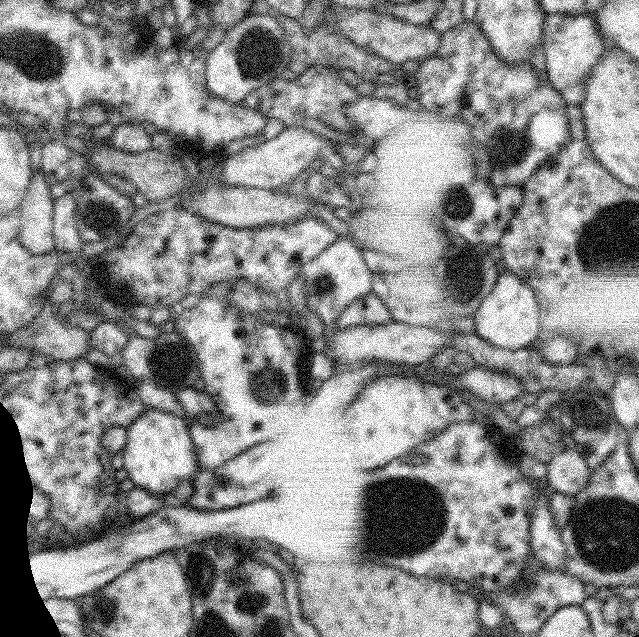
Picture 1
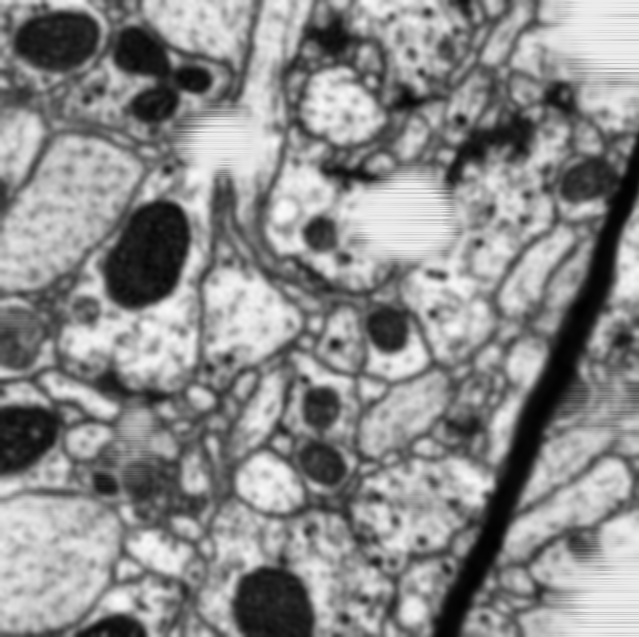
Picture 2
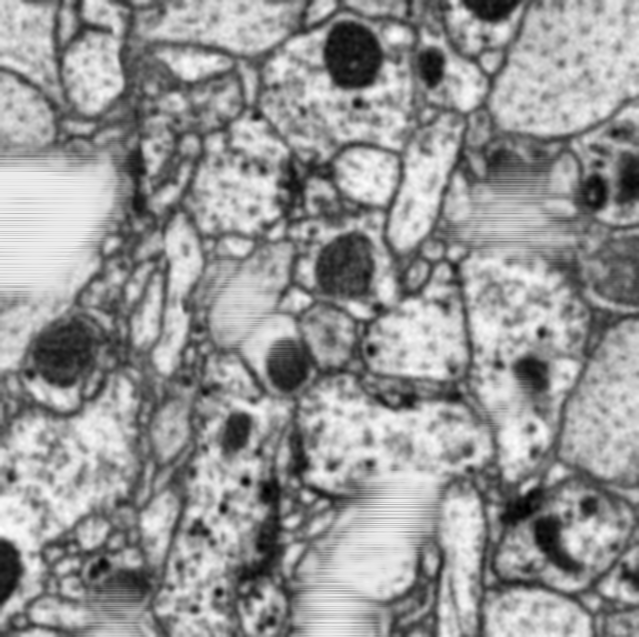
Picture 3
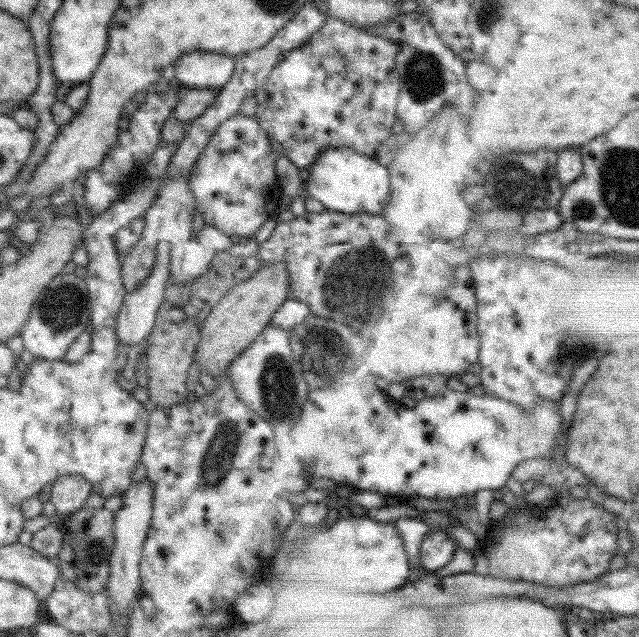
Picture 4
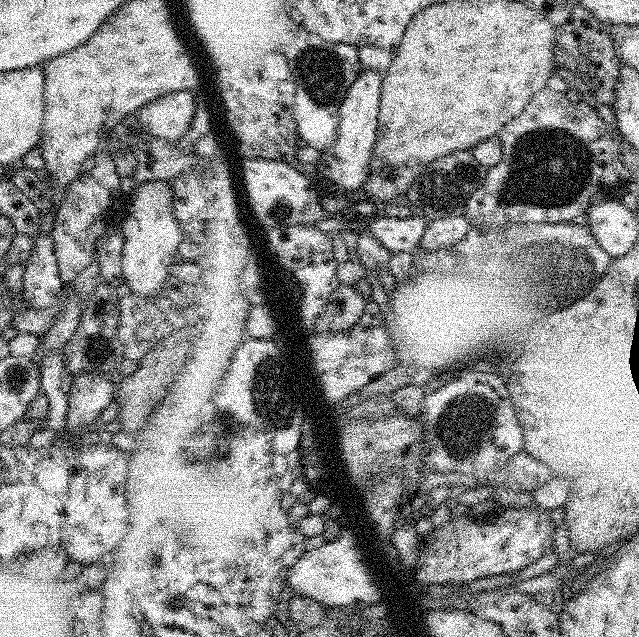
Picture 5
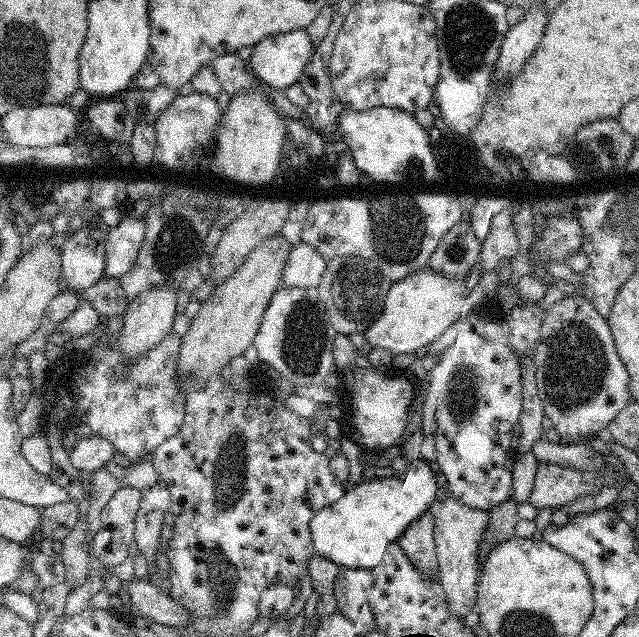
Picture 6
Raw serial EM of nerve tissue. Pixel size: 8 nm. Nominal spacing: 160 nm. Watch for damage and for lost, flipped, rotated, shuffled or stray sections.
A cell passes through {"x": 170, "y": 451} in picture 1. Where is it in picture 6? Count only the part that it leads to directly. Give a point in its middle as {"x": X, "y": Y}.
{"x": 377, "y": 519}

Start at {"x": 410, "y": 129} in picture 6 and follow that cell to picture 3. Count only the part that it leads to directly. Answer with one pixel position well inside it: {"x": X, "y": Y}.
{"x": 369, "y": 176}

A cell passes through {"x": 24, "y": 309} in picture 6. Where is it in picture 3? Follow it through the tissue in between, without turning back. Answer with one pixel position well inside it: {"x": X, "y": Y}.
{"x": 53, "y": 294}

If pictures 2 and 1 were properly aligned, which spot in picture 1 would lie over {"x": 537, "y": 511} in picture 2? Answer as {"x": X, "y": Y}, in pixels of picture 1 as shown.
{"x": 376, "y": 11}

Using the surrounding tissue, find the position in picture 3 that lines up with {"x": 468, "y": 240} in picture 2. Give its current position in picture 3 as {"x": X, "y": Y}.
{"x": 240, "y": 461}

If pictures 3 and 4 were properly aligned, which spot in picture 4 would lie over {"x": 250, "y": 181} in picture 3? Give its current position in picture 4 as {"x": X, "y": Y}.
{"x": 238, "y": 184}

